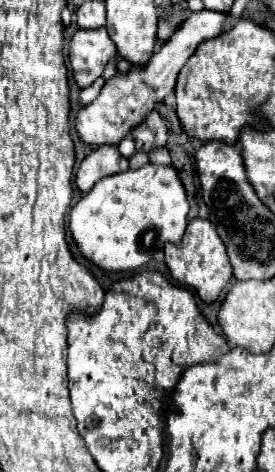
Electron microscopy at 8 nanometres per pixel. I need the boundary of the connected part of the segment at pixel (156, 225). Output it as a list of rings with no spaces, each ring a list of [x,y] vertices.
[[[146,164],[140,170],[118,172],[94,184],[68,216],[68,232],[80,254],[104,272],[128,272],[146,266],[166,242],[178,242],[186,230],[188,200],[172,166]]]

